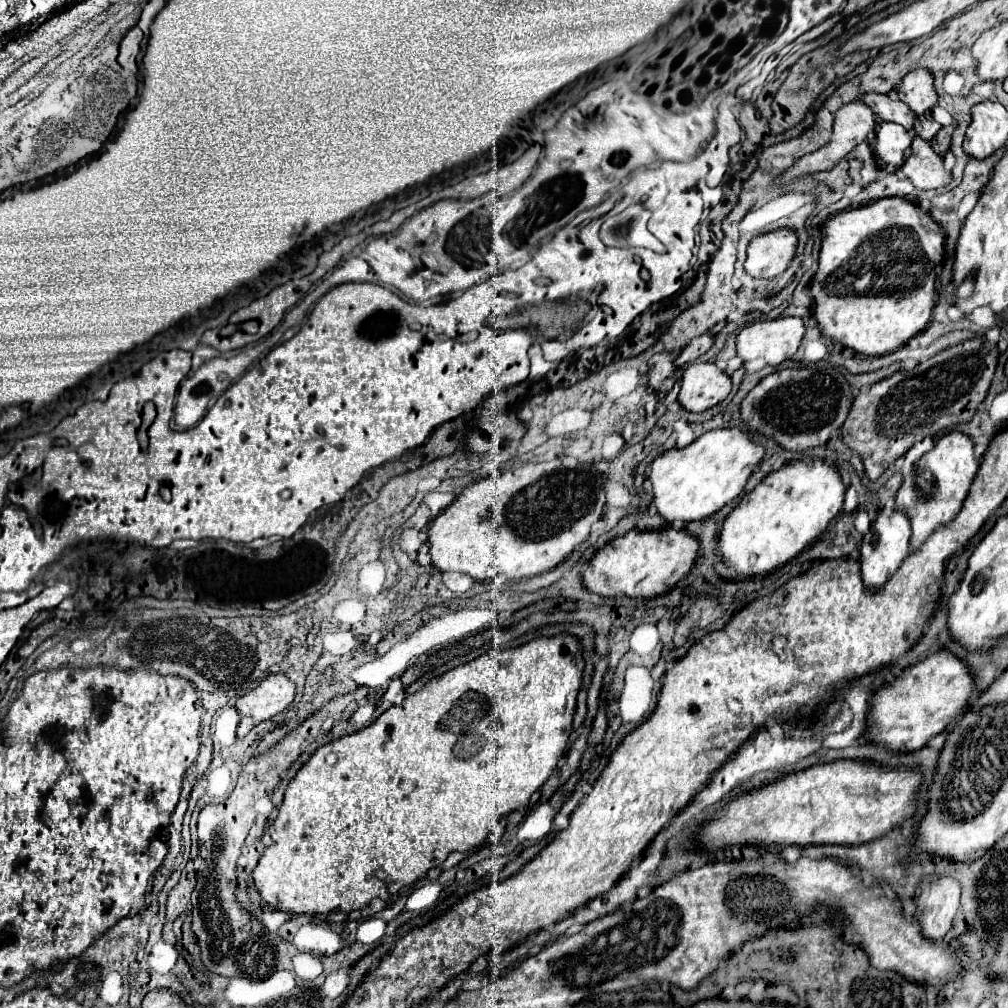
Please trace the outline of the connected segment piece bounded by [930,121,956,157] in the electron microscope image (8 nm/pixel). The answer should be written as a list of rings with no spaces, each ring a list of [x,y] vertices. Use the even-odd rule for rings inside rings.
[[[956,121],[950,125],[950,127],[944,127],[944,129],[940,129],[940,133],[930,141],[930,145],[932,145],[932,149],[942,157],[946,151],[948,151],[948,147],[950,147],[950,137],[952,137],[952,131],[954,131],[954,127],[956,127]]]

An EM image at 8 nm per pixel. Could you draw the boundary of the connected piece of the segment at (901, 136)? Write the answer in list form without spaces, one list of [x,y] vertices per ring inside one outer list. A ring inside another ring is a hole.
[[[882,123],[876,141],[874,141],[874,157],[884,165],[900,167],[908,155],[912,137],[908,137],[906,129],[896,123]]]

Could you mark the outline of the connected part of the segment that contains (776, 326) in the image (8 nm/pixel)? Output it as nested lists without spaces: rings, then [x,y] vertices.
[[[798,317],[758,321],[736,335],[736,351],[744,363],[766,359],[768,365],[780,365],[796,353],[802,335],[804,325]]]

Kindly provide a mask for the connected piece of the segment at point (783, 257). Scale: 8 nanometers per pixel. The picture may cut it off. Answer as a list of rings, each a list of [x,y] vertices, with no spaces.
[[[776,229],[758,235],[748,245],[744,271],[750,277],[776,277],[782,275],[794,257],[796,235],[792,229]]]

